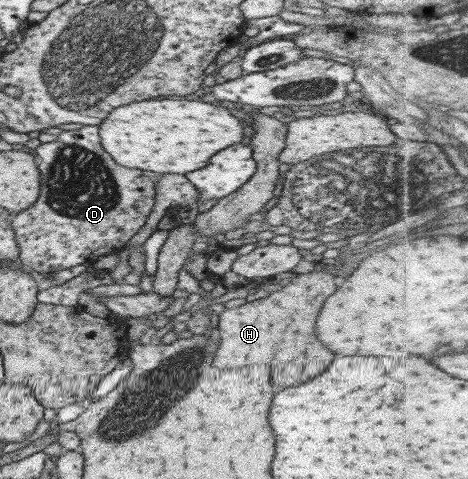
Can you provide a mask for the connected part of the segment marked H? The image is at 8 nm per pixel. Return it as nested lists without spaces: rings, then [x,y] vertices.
[[[325,265],[316,266],[308,274],[294,275],[290,283],[264,298],[221,310],[217,326],[220,337],[219,348],[215,350],[211,366],[215,368],[249,368],[249,364],[257,364],[257,368],[267,366],[269,380],[273,380],[275,392],[279,392],[283,386],[287,388],[305,382],[323,372],[329,366],[333,352],[329,352],[319,344],[319,340],[315,340],[313,324],[323,300],[333,294],[331,286],[327,286],[331,284],[331,276],[335,276],[331,268],[327,270]]]

